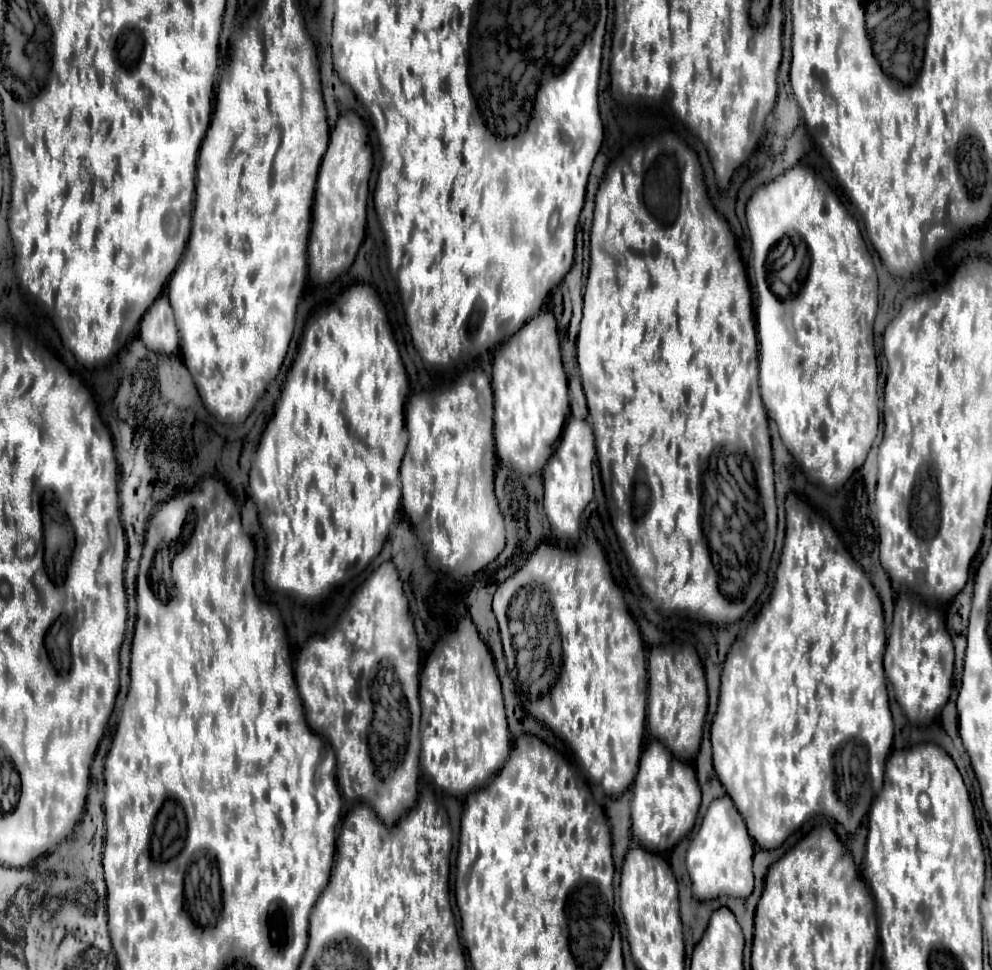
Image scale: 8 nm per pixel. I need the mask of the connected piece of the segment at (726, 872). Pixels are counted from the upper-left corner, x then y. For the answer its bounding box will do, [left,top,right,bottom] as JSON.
[686,795,754,901]

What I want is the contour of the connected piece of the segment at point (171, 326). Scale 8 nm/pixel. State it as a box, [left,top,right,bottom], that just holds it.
[140,295,178,357]

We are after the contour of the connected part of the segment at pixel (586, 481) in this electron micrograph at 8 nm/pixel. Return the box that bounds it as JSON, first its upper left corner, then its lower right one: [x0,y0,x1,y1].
[544,417,594,543]

